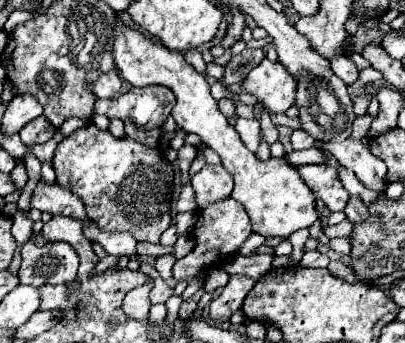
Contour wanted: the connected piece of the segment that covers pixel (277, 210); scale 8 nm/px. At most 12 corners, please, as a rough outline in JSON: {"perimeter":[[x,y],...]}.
{"perimeter":[[115,22],[131,86],[163,84],[173,118],[221,156],[253,232],[289,238],[319,218],[285,158],[261,162],[183,54]]}

